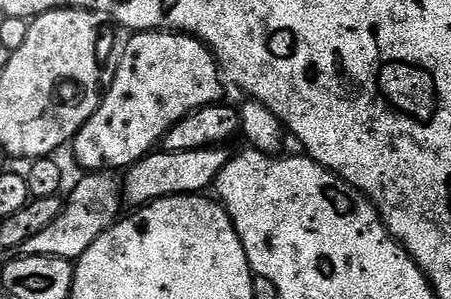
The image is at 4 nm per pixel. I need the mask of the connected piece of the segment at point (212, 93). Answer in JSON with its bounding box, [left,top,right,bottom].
[72,30,221,172]

